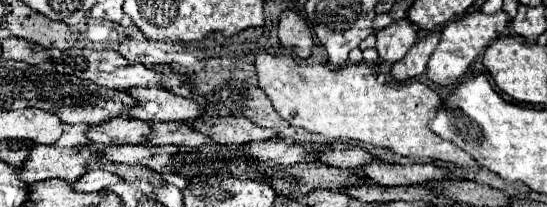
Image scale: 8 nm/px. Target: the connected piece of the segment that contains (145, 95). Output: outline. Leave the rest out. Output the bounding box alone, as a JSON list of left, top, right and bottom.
[128,88,204,122]

